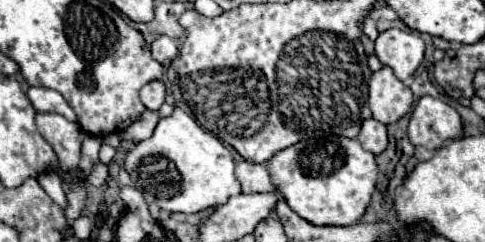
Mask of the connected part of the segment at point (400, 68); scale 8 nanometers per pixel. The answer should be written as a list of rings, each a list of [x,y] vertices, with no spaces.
[[[387,29],[379,33],[375,41],[375,55],[383,65],[391,67],[401,81],[405,81],[417,71],[419,63],[423,61],[423,53],[423,39],[401,29]]]

